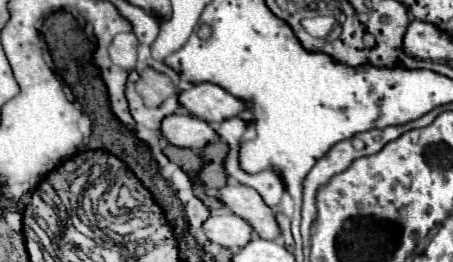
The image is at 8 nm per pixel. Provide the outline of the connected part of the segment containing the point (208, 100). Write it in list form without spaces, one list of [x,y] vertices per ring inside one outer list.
[[[209,82],[195,84],[191,90],[181,92],[179,102],[187,112],[201,120],[207,120],[209,124],[219,124],[247,110],[247,104],[241,98],[235,98],[221,86]]]

